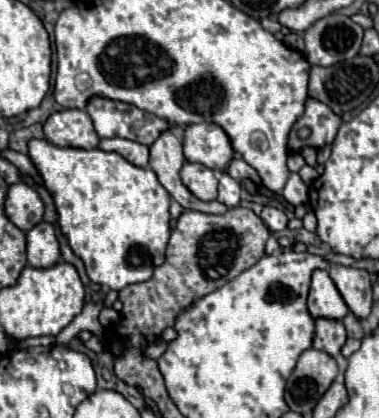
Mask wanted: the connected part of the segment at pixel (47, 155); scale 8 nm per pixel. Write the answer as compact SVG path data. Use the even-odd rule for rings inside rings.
M31 139L29 157L53 197L61 233L83 261L89 279L117 291L147 281L153 269L163 263L171 235L171 197L157 175L151 169L131 165L119 153L57 147L47 139Z

